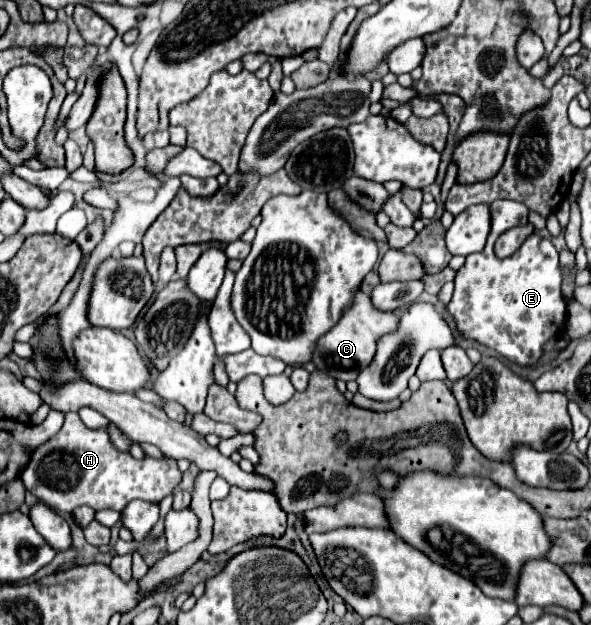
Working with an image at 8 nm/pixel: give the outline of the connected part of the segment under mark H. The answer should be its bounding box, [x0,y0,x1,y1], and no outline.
[22,412,180,512]

